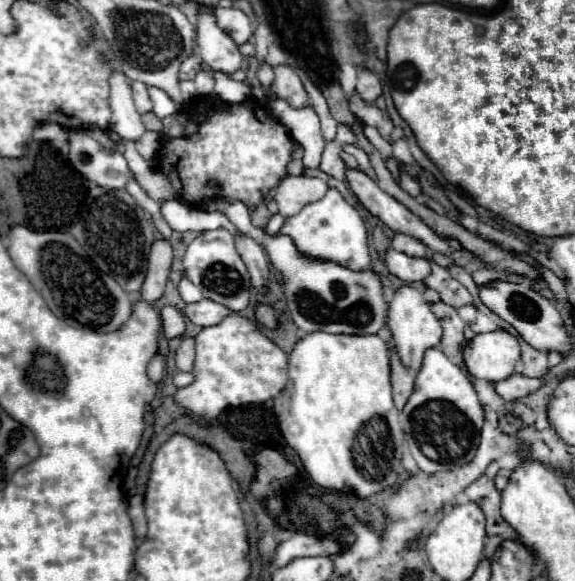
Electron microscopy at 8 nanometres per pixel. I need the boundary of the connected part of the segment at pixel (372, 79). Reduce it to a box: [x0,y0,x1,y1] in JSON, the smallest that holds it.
[357,67,383,103]

